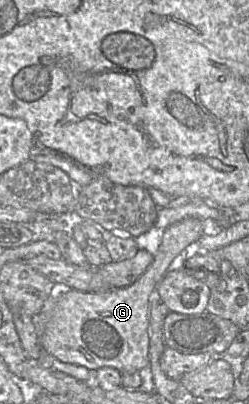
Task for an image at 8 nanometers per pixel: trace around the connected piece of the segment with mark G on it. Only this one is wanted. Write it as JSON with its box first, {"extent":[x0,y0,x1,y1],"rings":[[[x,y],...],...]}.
{"extent":[36,218,204,373],"rings":[[[187,218],[181,221],[175,222],[168,226],[164,230],[163,239],[161,245],[154,255],[153,261],[147,270],[131,285],[123,287],[123,288],[114,288],[108,291],[102,292],[85,292],[72,288],[60,289],[56,293],[54,293],[51,297],[49,297],[44,303],[41,311],[36,314],[41,314],[41,319],[44,319],[44,332],[40,338],[40,346],[45,355],[52,356],[62,362],[75,364],[79,366],[86,367],[92,373],[97,371],[102,367],[112,367],[120,371],[121,373],[125,373],[128,371],[139,371],[142,368],[149,365],[149,322],[148,322],[148,313],[149,313],[149,300],[152,292],[156,289],[157,284],[163,278],[165,273],[169,270],[171,264],[175,260],[175,258],[190,244],[195,243],[199,240],[199,238],[204,234],[204,222],[197,218]]]}

